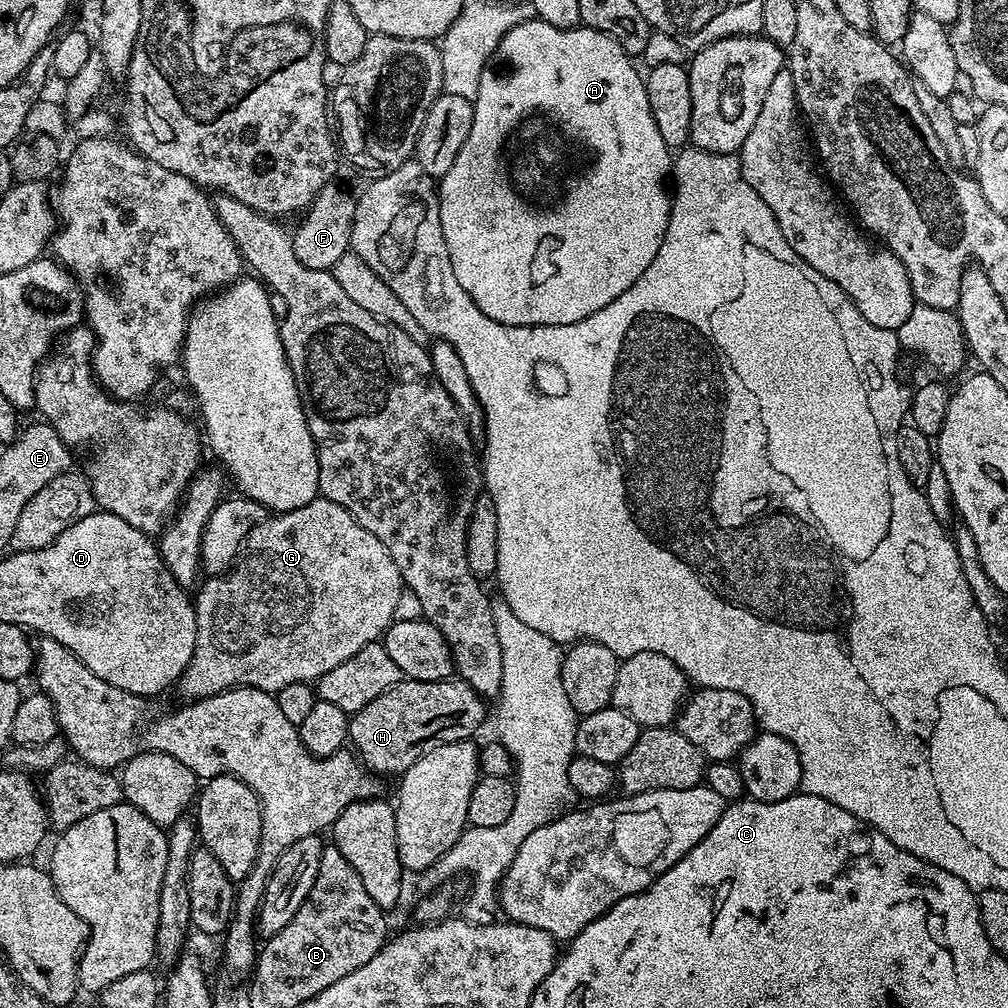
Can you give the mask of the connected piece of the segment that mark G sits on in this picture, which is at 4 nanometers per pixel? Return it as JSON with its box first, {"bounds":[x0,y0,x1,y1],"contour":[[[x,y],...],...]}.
{"bounds":[178,498,402,702],"contour":[[[317,498],[311,500],[304,508],[269,515],[258,526],[254,526],[235,565],[220,576],[208,576],[199,588],[200,593],[195,593],[194,596],[196,605],[194,654],[178,681],[178,689],[180,688],[181,694],[185,696],[183,699],[188,702],[213,696],[228,688],[257,688],[263,692],[275,694],[294,682],[307,684],[319,680],[322,674],[334,670],[334,666],[358,654],[362,646],[379,641],[383,637],[388,631],[389,624],[393,623],[394,606],[397,605],[402,581],[394,558],[390,558],[390,550],[386,550],[386,546],[382,546],[382,542],[378,542],[378,538],[374,538],[374,534],[370,534],[366,526],[359,524],[342,506]]]}

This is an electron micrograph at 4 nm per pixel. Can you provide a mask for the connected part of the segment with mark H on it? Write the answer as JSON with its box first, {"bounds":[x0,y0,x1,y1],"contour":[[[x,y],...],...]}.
{"bounds":[348,678,484,774],"contour":[[[402,678],[390,690],[378,694],[374,702],[351,713],[348,738],[365,768],[376,774],[402,774],[432,745],[467,741],[467,736],[478,731],[484,720],[484,704],[481,696],[459,678],[438,682]]]}

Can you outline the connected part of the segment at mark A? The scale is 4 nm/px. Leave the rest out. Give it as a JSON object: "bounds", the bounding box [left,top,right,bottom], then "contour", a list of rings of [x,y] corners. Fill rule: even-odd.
{"bounds":[438,18,674,328],"contour":[[[539,18],[514,26],[514,30],[498,42],[496,55],[482,74],[482,82],[472,105],[474,122],[470,134],[454,166],[438,184],[442,238],[446,238],[446,250],[450,250],[450,266],[454,266],[454,275],[462,290],[474,298],[474,306],[478,306],[486,318],[519,328],[582,322],[607,304],[613,304],[622,293],[638,283],[644,271],[652,268],[668,229],[670,169],[674,160],[666,142],[662,142],[662,134],[658,134],[658,126],[650,110],[650,98],[646,98],[641,69],[636,69],[632,64],[635,64],[633,57],[626,55],[614,38],[598,30],[583,26],[559,28]]]}

